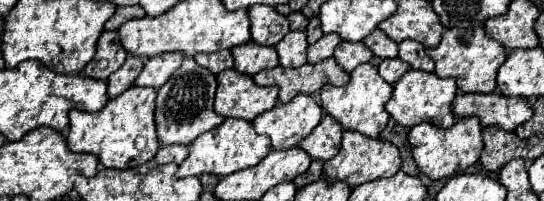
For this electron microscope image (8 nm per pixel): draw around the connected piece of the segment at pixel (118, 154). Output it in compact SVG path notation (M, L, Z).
M129 87L97 113L83 113L77 109L69 111L71 127L65 137L69 151L91 153L109 169L133 169L151 161L159 149L153 127L153 99L153 87Z

